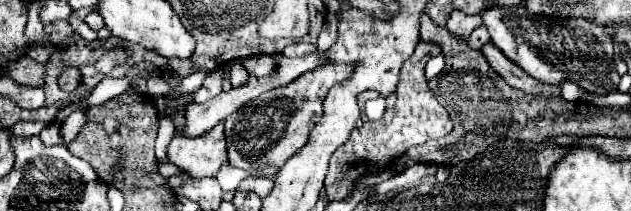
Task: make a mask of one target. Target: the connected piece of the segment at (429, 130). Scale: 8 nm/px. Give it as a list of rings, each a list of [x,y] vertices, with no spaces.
[[[424,41],[416,45],[416,51],[408,57],[408,61],[404,61],[400,71],[396,107],[392,111],[386,111],[380,121],[364,123],[360,129],[352,133],[350,141],[332,155],[330,169],[324,181],[328,195],[350,195],[356,189],[356,183],[360,181],[360,177],[390,169],[394,161],[406,153],[406,149],[414,145],[422,145],[430,139],[442,139],[454,129],[452,119],[448,117],[448,111],[436,101],[424,77],[424,67],[428,59],[436,55],[440,55],[438,45],[424,43]]]

